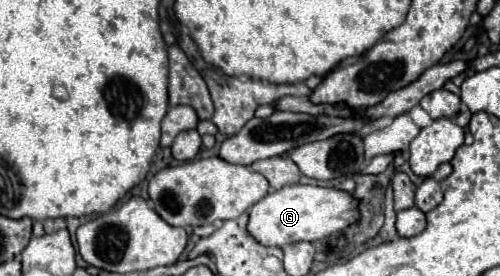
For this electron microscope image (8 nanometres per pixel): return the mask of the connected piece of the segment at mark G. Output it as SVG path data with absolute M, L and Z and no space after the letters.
M285 185L271 195L265 195L259 203L249 209L249 233L261 245L285 247L295 241L317 241L335 231L341 231L357 221L357 199L353 193L333 189L333 187L317 187L317 185Z

